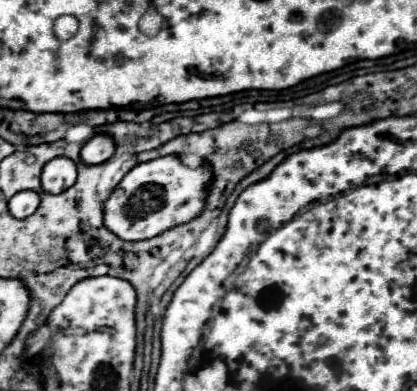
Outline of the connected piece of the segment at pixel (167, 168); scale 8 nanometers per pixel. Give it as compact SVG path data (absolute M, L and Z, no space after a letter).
M164 155L164 157L152 159L152 161L140 163L124 175L124 179L118 183L118 187L106 201L104 225L124 241L152 239L176 225L196 219L204 211L204 205L208 199L208 189L212 189L212 169L208 169L208 161L202 161L196 169L184 165L180 161L180 157L176 157L176 155Z

